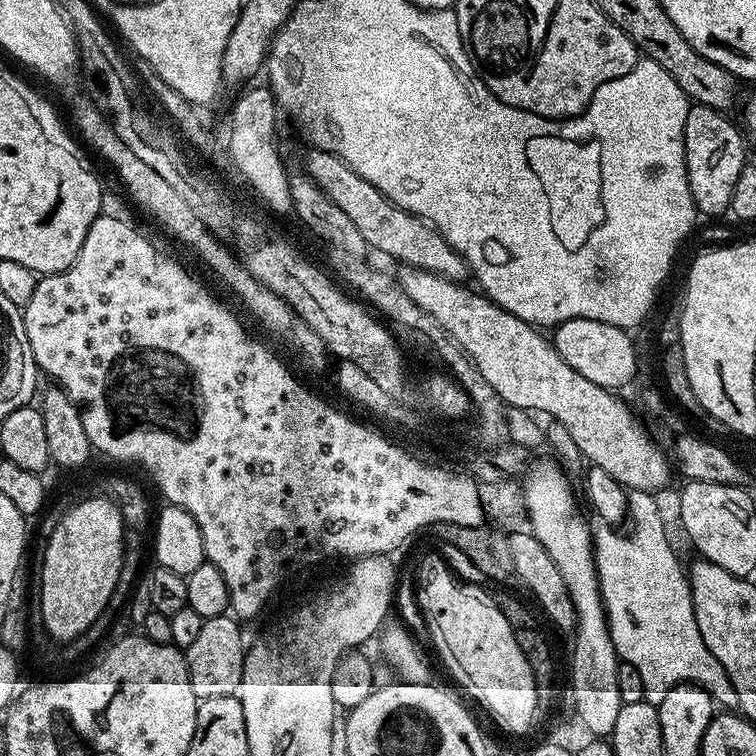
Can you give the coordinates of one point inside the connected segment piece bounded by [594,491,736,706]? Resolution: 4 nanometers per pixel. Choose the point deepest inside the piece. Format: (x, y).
(647, 598)

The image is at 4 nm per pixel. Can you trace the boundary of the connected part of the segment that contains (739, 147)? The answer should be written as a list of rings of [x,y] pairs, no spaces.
[[[692,104],[686,114],[684,161],[690,182],[690,194],[696,203],[697,213],[704,215],[705,212],[708,216],[720,216],[731,209],[734,182],[738,182],[738,174],[742,174],[746,163],[745,137],[741,129],[736,129],[724,116],[727,115],[721,109],[701,104]]]

